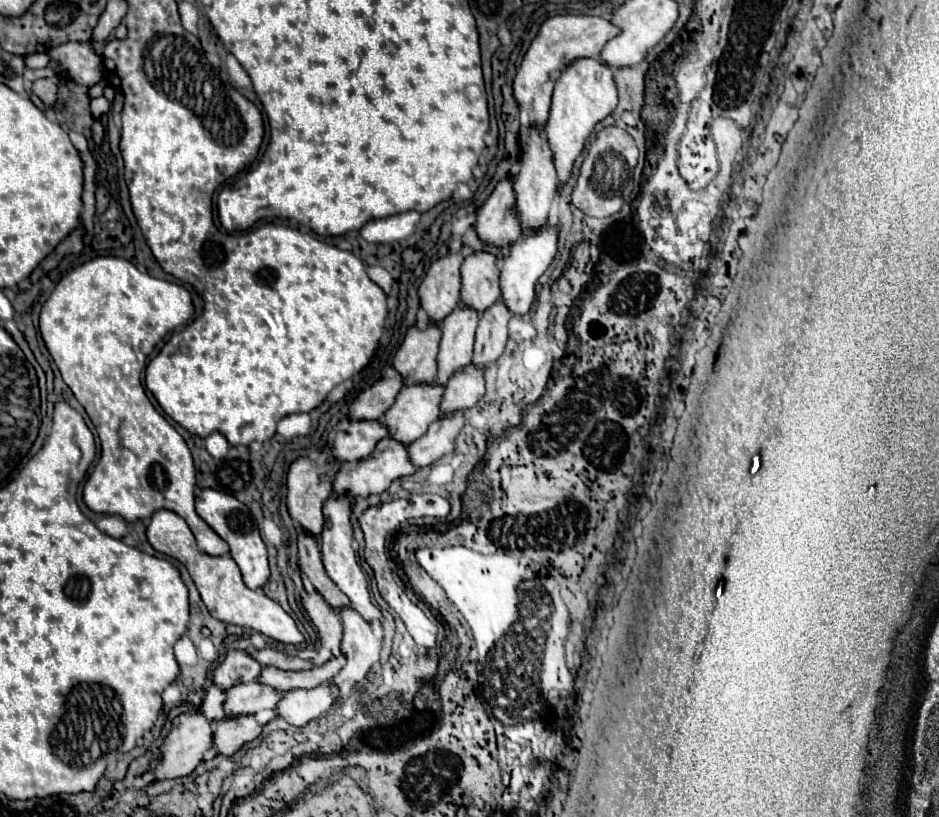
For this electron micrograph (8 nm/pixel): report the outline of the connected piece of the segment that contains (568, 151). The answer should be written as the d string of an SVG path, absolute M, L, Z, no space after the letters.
M581 59L581 63L573 63L561 79L557 79L557 87L553 91L553 107L549 115L549 123L545 127L547 143L553 153L553 165L557 171L557 183L563 187L573 171L573 163L581 155L587 137L595 129L599 121L603 121L617 107L617 87L613 81L613 71L609 67L601 67L597 59Z

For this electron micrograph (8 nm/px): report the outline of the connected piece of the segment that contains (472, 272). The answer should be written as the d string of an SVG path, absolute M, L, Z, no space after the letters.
M491 253L467 255L461 263L461 305L485 313L501 295L497 279L497 259Z

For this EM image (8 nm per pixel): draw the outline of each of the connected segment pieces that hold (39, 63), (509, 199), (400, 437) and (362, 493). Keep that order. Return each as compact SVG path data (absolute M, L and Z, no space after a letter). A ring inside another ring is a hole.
M41 53L41 55L29 55L29 57L25 57L25 63L27 63L29 69L41 69L41 67L47 67L49 55L47 55L47 53Z
M505 177L475 217L477 237L487 247L511 247L521 237L521 227L513 219L513 187L509 187L509 177Z
M403 387L395 399L395 403L383 413L381 423L387 427L389 437L395 439L397 443L409 445L413 441L417 441L419 437L425 435L425 431L429 429L429 425L433 421L437 421L437 399L441 399L441 391L445 387Z
M381 439L373 451L373 455L359 459L359 461L351 461L341 465L341 469L337 471L335 479L333 479L333 495L335 497L351 497L355 499L365 499L373 493L383 493L385 489L389 489L393 479L405 477L405 475L413 475L413 467L409 467L409 459L405 459L405 447L397 447L397 443L389 443L389 439Z

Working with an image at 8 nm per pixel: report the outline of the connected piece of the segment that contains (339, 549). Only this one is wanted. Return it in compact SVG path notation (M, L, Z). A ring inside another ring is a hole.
M333 499L325 501L325 535L321 535L321 559L325 565L327 575L331 577L331 581L349 597L351 607L369 623L373 621L383 621L383 613L379 611L379 607L375 607L371 603L371 595L369 595L369 587L367 587L367 577L363 573L363 569L357 565L355 553L353 553L353 527L351 527L351 507L345 507L345 503L333 503Z

